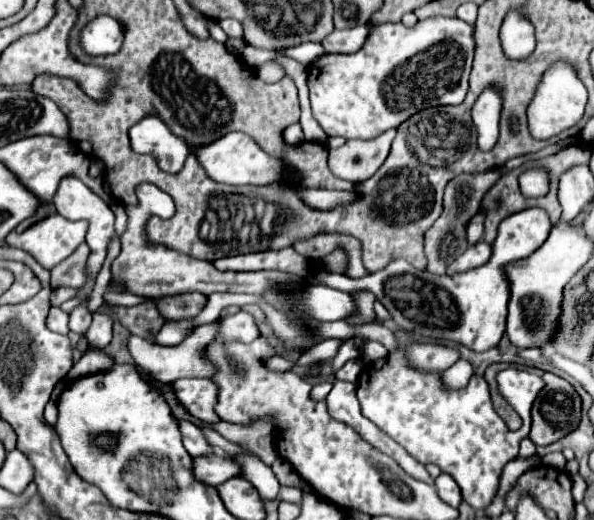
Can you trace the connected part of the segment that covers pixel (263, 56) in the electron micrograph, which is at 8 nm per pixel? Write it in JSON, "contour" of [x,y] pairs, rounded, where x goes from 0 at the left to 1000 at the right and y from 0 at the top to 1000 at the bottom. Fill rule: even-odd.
{"contour":[[[414,88],[414,96],[407,100],[407,115],[411,115],[418,127],[424,127],[424,131],[431,131],[431,127],[438,127],[438,123],[444,123],[448,115],[458,115],[458,112],[465,112],[465,100],[441,96],[441,92],[428,92],[428,88]]]}

